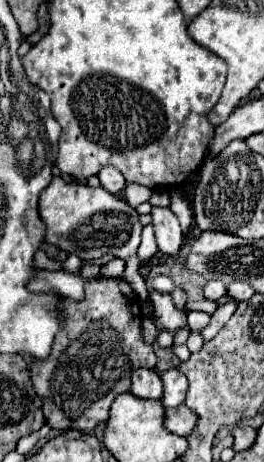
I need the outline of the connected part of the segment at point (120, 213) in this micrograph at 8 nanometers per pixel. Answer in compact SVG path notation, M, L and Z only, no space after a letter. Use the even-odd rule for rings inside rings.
M55 177L51 185L39 197L39 215L47 223L45 241L57 245L67 253L75 253L81 259L95 259L103 255L115 255L127 261L125 281L131 283L137 295L149 295L143 277L139 275L137 247L141 237L139 213L131 209L123 199L107 193L103 187L89 187L85 183L67 183L61 177Z

